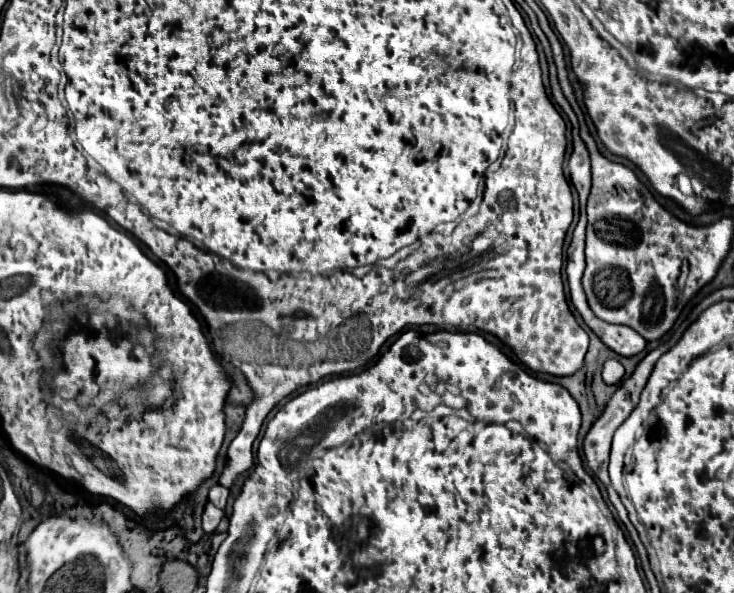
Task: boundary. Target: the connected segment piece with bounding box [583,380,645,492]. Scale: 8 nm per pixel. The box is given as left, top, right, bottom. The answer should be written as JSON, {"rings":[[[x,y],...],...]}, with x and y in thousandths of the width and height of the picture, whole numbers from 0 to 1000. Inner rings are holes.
{"rings":[[[849,641],[794,742],[800,786],[830,823],[830,830],[835,826],[830,799],[827,799],[832,739],[835,739],[835,728],[846,718],[846,712],[868,685],[876,651],[879,648],[854,648],[854,641]]]}

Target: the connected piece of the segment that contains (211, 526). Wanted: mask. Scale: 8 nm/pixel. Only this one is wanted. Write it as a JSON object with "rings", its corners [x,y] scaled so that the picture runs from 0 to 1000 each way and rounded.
{"rings":[[[282,847],[275,865],[275,890],[281,901],[287,901],[294,892],[297,882],[305,872],[305,862],[296,857],[287,847]]]}

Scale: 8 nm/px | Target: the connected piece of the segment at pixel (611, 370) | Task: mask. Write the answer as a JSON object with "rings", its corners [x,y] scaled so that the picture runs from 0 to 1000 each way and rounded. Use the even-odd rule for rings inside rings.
{"rings":[[[831,605],[823,612],[819,634],[826,648],[839,649],[850,639],[851,622],[842,607]]]}

